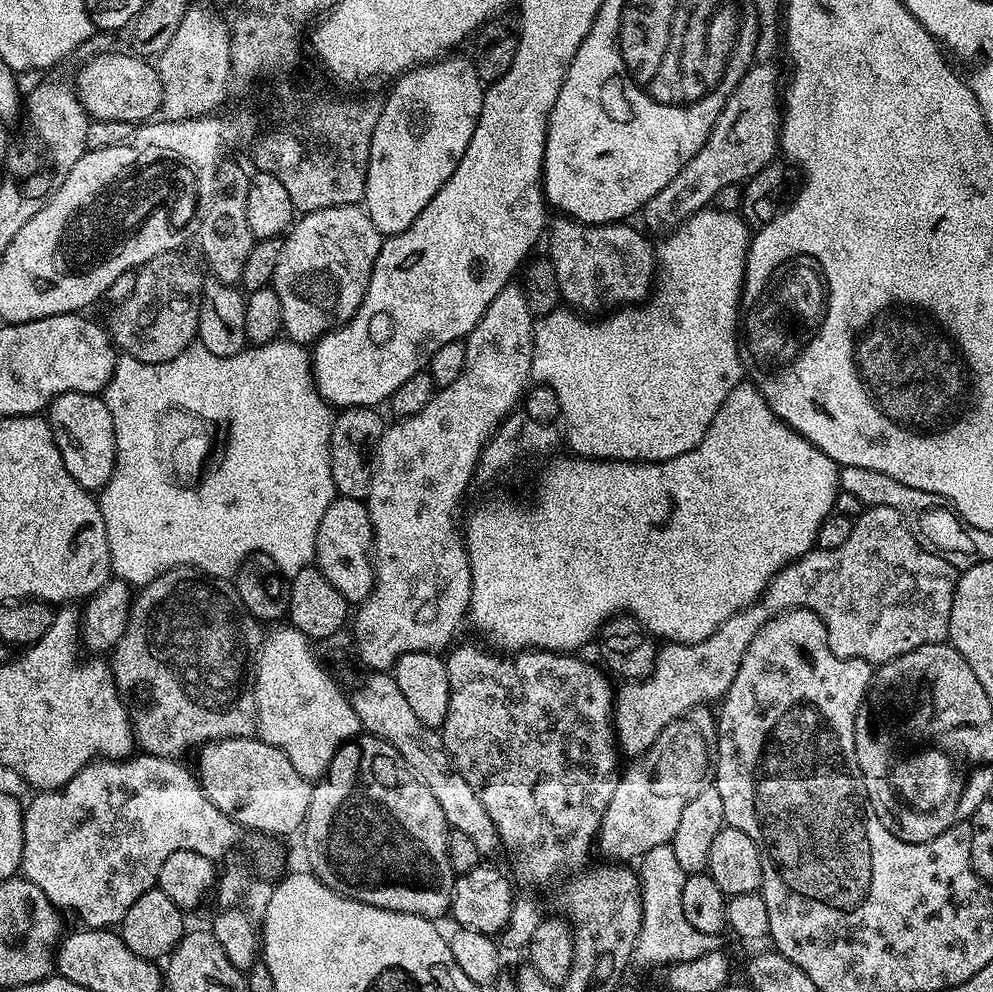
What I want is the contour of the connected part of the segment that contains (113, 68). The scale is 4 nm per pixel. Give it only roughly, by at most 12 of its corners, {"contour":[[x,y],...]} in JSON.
{"contour":[[101,52],[74,76],[92,120],[139,126],[162,109],[157,65]]}

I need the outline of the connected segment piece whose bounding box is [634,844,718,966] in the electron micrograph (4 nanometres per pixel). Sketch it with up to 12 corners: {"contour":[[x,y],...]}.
{"contour":[[671,844],[641,856],[637,965],[702,958],[717,937],[682,914]]}

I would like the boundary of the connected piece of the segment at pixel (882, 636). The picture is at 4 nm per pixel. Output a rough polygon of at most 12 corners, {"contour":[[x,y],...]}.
{"contour":[[890,506],[813,547],[710,638],[615,697],[640,756],[719,701],[754,634],[805,608],[838,658],[945,643],[958,569]]}

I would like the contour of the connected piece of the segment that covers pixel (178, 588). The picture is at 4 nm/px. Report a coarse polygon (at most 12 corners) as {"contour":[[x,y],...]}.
{"contour":[[231,579],[135,593],[112,677],[135,743],[257,735],[257,617]]}

